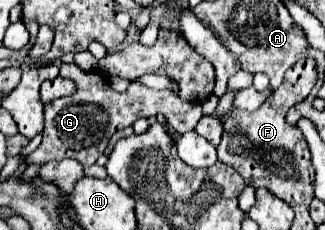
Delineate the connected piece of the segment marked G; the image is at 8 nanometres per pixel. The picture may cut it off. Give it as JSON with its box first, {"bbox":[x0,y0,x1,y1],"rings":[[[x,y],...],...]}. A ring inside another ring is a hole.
{"bbox":[27,62,203,166],"rings":[[[75,62],[61,64],[61,76],[73,80],[77,90],[71,96],[63,96],[45,104],[43,142],[33,154],[27,156],[27,164],[75,158],[83,166],[91,166],[105,152],[111,136],[117,130],[131,126],[137,118],[163,114],[169,120],[169,124],[175,128],[175,132],[185,134],[193,130],[199,118],[203,116],[201,104],[183,102],[179,94],[175,94],[173,90],[151,90],[137,80],[129,86],[127,92],[119,94],[109,86],[109,80],[103,74],[99,74],[97,70],[93,72],[81,70]]]}

